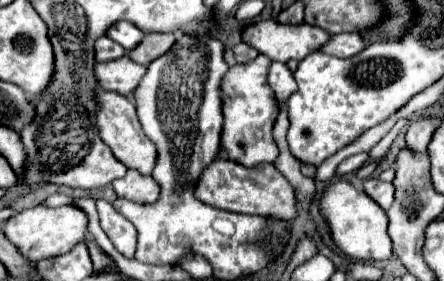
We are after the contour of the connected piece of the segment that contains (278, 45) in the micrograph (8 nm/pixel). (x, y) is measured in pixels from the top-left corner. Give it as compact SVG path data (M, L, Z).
M274 20L250 24L242 32L242 40L246 44L278 62L288 62L290 58L304 60L310 52L316 52L328 38L330 34L318 26L292 26Z

